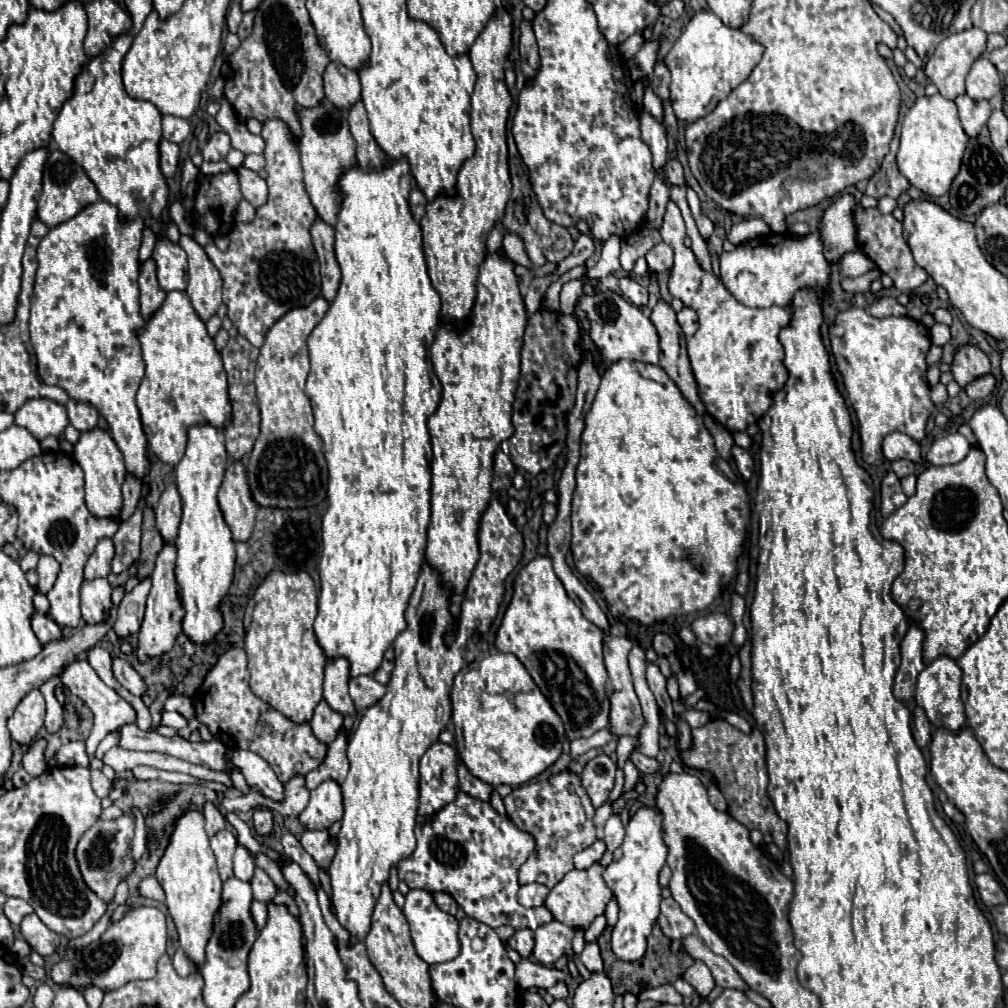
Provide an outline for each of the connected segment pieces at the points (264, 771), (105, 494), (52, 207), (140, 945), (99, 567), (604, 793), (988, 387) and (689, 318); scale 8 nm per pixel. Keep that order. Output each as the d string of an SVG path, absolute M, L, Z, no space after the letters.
M234 750L232 762L242 770L250 788L258 790L262 796L266 796L274 802L284 800L284 786L282 786L282 782L278 782L276 774L272 772L272 768L268 766L268 762L264 758L260 758L254 752L248 752L248 750Z
M90 430L84 432L74 446L74 460L80 464L80 468L86 474L86 506L92 516L96 518L112 518L120 524L120 512L122 512L122 482L126 476L124 458L118 450L112 436L104 430Z
M50 150L46 166L44 166L44 190L38 200L38 218L48 226L58 226L70 218L74 218L82 208L88 204L98 202L98 190L92 184L92 180L86 176L86 172L64 152L60 150Z
M134 908L122 920L110 924L100 936L100 944L90 944L88 950L78 948L70 958L62 958L50 968L50 978L58 986L84 990L98 986L104 992L122 988L132 980L148 980L156 976L156 962L166 952L166 916L158 908Z
M104 538L96 544L92 556L88 558L88 564L84 568L84 578L86 580L96 580L96 578L106 578L110 574L110 562L114 556L114 544L110 538Z
M598 754L584 766L582 784L588 792L594 808L598 808L600 804L604 804L608 800L608 794L614 786L614 772L616 772L616 764L606 754Z
M986 374L982 378L978 378L976 382L972 382L968 388L966 388L966 394L972 398L972 400L978 400L978 398L986 398L992 394L996 386L996 380L992 380L992 374Z
M682 308L678 312L678 324L682 326L686 336L692 336L698 330L698 316L696 316L696 312L692 308Z

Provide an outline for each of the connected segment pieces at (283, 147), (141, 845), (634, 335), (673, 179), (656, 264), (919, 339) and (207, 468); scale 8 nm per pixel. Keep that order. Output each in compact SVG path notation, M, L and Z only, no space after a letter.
M282 120L264 122L260 136L266 140L266 204L256 210L252 222L236 222L228 234L230 246L226 252L218 250L214 244L204 246L206 254L222 274L228 318L238 328L240 336L256 348L260 348L268 328L280 320L284 312L304 308L320 296L320 262L312 248L312 236L308 236L308 228L312 228L312 220L316 220L318 214L304 188L296 140Z
M133 807L132 813L136 820L136 834L130 844L130 856L132 856L132 862L138 862L146 850L146 824L144 824L144 814L141 814L138 808Z
M596 292L590 296L582 296L576 306L576 318L590 318L590 338L600 352L600 368L608 370L610 364L622 358L640 360L648 364L658 364L660 346L658 332L648 316L644 316L634 304L624 300L614 292Z
M676 158L674 160L668 160L664 168L666 168L668 182L672 186L684 186L684 170L682 170L682 164Z
M660 242L660 244L656 244L654 248L650 248L644 258L646 258L646 262L648 262L650 272L660 274L660 272L668 272L668 270L672 268L672 256L674 256L672 248L670 248L668 244Z
M848 308L830 328L830 344L860 424L862 458L874 466L886 462L882 440L892 432L904 432L920 442L934 410L926 382L926 352L932 344L928 328L910 316L874 318L862 308Z
M196 424L188 430L188 448L176 466L176 486L182 496L182 524L176 538L176 582L178 596L184 608L182 632L194 644L212 644L216 634L224 628L220 600L228 594L234 576L236 552L230 528L226 526L218 508L218 488L224 478L228 454L224 448L224 434L210 424Z

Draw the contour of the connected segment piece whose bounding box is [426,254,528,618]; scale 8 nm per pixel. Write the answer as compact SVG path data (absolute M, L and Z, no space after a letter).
M488 254L484 264L480 266L478 296L470 316L470 324L464 328L464 332L458 332L450 324L442 324L430 348L434 374L442 384L442 400L436 412L428 418L434 458L432 458L432 522L428 528L426 562L432 568L436 568L436 572L440 572L440 580L444 588L448 588L450 592L448 602L454 618L458 618L460 602L464 598L468 580L480 558L476 532L480 528L480 516L484 514L484 508L488 508L488 500L492 500L490 482L494 452L500 446L500 442L510 438L514 432L510 414L520 376L520 348L528 318L518 290L518 278L512 268L514 264L508 258Z

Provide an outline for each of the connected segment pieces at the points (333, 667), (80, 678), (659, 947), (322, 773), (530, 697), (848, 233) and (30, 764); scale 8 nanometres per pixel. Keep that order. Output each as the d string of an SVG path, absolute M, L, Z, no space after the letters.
M338 658L338 660L328 660L326 662L326 676L324 676L324 700L326 704L342 714L342 716L356 716L356 708L352 698L348 696L348 660Z
M74 660L62 674L60 674L60 682L72 692L72 696L84 700L84 704L88 704L88 708L94 712L94 728L92 728L92 734L86 738L86 752L88 756L92 758L100 740L112 732L114 728L118 726L124 726L124 724L132 724L136 722L136 712L134 708L124 700L120 698L112 688L108 688L100 678L98 674L94 672L94 668L86 662L86 660Z
M654 926L652 936L648 938L646 956L644 956L642 960L638 960L638 962L622 962L622 960L618 960L618 958L614 956L614 952L610 950L610 932L612 932L612 928L606 928L606 930L600 934L598 946L600 946L600 952L602 952L602 960L604 960L604 974L610 978L610 982L612 982L616 994L626 994L626 992L638 994L644 986L646 986L646 988L658 988L658 986L668 984L668 982L674 984L674 980L676 980L678 976L682 976L682 974L670 974L668 970L670 970L670 968L676 968L676 966L680 966L680 964L686 968L686 964L690 964L690 960L692 960L692 958L688 958L688 956L682 954L682 952L678 952L678 954L672 952L672 950L670 950L672 940L666 938L658 926Z
M340 732L338 738L328 746L326 760L314 772L306 774L306 788L308 790L314 790L324 780L334 780L338 784L344 782L344 778L348 774L348 768L350 768L348 758L346 758L346 744L348 744L348 740Z
M504 652L486 654L464 666L454 678L450 698L452 698L452 720L456 726L460 726L464 734L464 746L460 750L460 758L466 764L466 768L486 784L520 786L536 778L540 772L544 772L548 766L552 766L558 760L562 744L566 740L564 724L514 654L504 654Z
M840 194L822 214L818 234L824 244L824 256L830 264L838 264L848 252L858 248L854 226L856 200L852 194Z
M36 740L28 746L28 752L24 754L22 764L30 776L40 776L48 768L44 760L44 748L46 748L46 740Z

